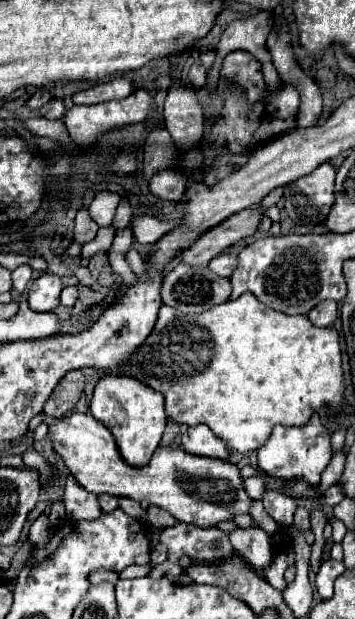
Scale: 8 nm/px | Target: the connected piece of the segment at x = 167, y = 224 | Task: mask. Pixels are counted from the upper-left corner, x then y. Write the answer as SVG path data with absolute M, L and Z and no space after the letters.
M137 212L137 220L133 222L133 232L135 232L135 238L141 244L153 244L163 234L167 234L169 230L179 226L180 221L181 219L173 221L157 220L155 216L147 216L147 214Z

